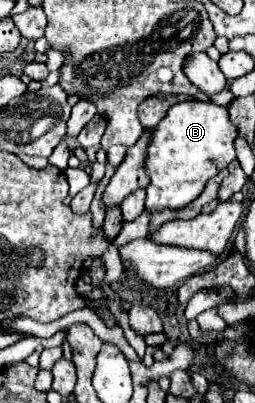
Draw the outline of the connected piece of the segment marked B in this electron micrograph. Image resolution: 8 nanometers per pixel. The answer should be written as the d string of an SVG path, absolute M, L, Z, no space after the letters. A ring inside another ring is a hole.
M177 102L167 110L167 116L159 122L159 126L153 130L151 144L147 148L147 174L151 178L151 184L147 186L147 212L163 210L163 208L183 208L189 202L193 202L201 190L205 188L207 180L213 178L221 168L227 168L235 158L235 142L237 128L229 120L229 112L223 106L217 106L213 102Z

